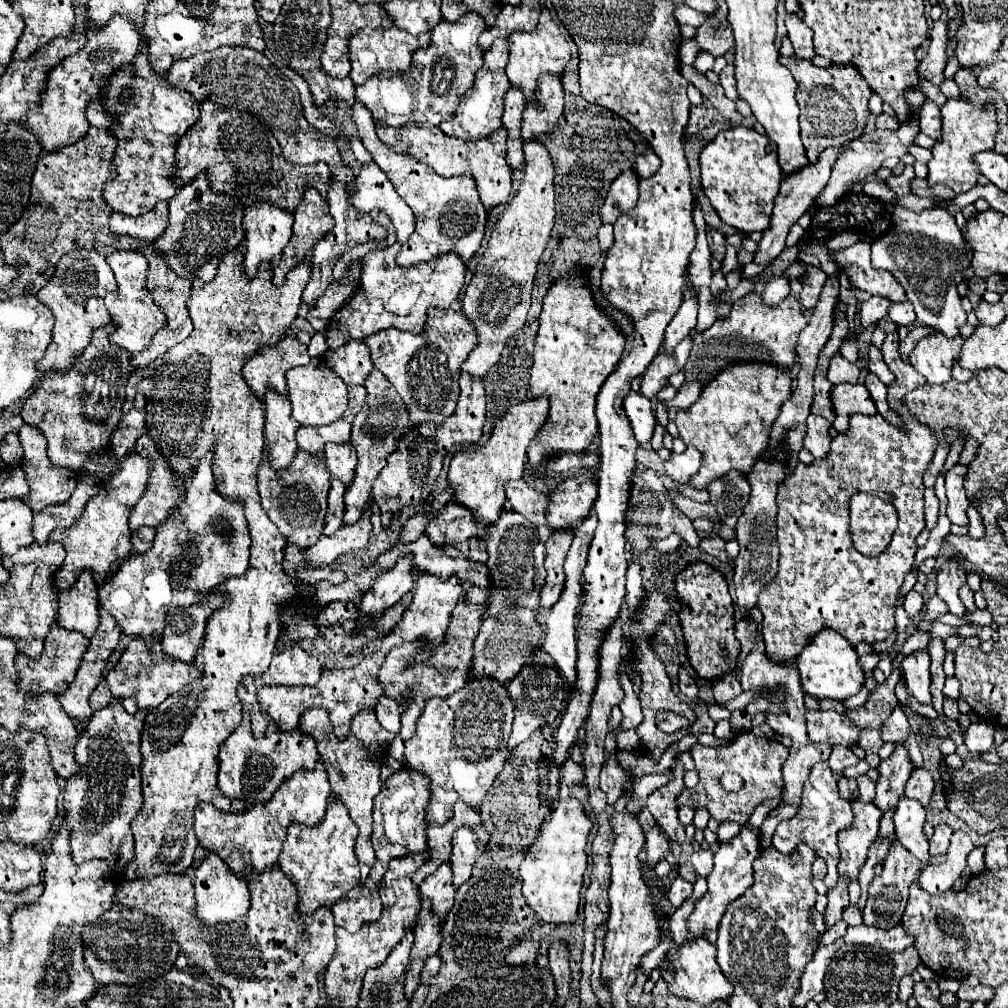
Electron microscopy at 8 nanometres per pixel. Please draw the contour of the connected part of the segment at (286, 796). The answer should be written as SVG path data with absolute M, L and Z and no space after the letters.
M321 762L313 772L297 772L281 788L275 790L273 798L265 806L253 806L241 814L225 814L213 804L201 802L195 808L195 836L199 846L205 852L217 854L235 876L249 882L257 876L257 870L265 872L265 868L277 868L277 858L285 840L285 832L289 824L319 824L327 810L327 798L331 794L331 786L327 780L327 772Z

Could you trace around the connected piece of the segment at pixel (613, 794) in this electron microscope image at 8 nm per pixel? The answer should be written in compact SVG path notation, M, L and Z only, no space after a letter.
M615 748L613 756L607 758L607 762L603 764L601 768L601 790L607 794L607 800L609 804L615 804L617 798L623 794L623 784L625 784L625 772L619 768L619 760L617 760L617 754L621 750Z

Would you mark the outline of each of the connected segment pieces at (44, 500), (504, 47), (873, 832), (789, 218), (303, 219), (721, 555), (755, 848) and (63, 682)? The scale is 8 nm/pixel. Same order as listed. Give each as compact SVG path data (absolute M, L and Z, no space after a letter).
M24 424L18 431L20 443L23 447L23 458L21 458L21 468L25 472L25 480L31 488L31 492L27 494L27 506L33 512L41 512L45 506L49 504L63 504L71 498L71 494L75 492L75 484L77 484L77 472L69 470L69 468L59 468L53 466L47 458L47 441L44 435L37 428L33 428Z
M495 40L491 50L485 52L485 62L481 70L475 74L475 84L465 96L461 98L461 104L453 116L453 120L443 122L439 128L453 138L461 138L465 142L483 140L485 136L493 134L497 128L501 128L501 112L503 112L503 96L509 90L509 80L505 76L505 64L507 64L509 44L507 40Z
M853 800L853 826L841 830L837 834L837 844L841 850L839 874L845 880L859 880L859 872L867 860L869 844L877 838L879 820L883 812L875 804L863 804L861 800Z
M843 144L843 146L833 146L833 148L825 148L825 154L821 152L817 164L807 164L805 168L799 168L797 172L793 172L793 176L785 176L783 182L781 182L781 190L775 198L775 208L773 208L773 216L771 216L771 224L769 228L763 232L763 238L761 242L757 244L757 252L753 256L753 262L755 264L761 264L761 266L767 266L771 264L783 250L785 250L785 238L789 234L789 228L811 208L813 200L821 194L821 190L825 188L825 184L829 182L829 176L831 176L831 168L833 164L837 162L837 156L841 152L845 152L849 148L849 144Z
M307 188L303 194L301 204L295 210L295 224L293 236L283 250L281 260L273 268L273 284L281 286L287 272L301 264L301 260L309 260L313 244L325 236L333 228L333 218L327 210L327 202L315 188Z
M707 536L699 540L699 548L705 550L711 556L717 556L719 560L729 560L729 556L725 554L725 540L721 536Z
M741 826L741 834L729 842L729 844L721 844L719 852L715 854L715 868L713 872L707 876L707 894L695 902L695 910L687 920L687 928L689 928L689 940L697 940L699 936L705 936L705 932L709 930L717 930L727 904L735 898L739 898L751 884L753 884L753 860L761 854L761 846L759 846L759 830L747 830L745 826Z
M53 624L47 638L45 638L45 650L41 654L39 660L31 660L23 654L17 656L17 674L19 674L19 688L27 694L27 696L35 696L35 694L43 694L43 692L53 692L53 694L61 694L67 684L73 680L77 668L79 668L79 660L87 648L89 640L81 638L81 634L77 632L69 632L63 630L59 624Z

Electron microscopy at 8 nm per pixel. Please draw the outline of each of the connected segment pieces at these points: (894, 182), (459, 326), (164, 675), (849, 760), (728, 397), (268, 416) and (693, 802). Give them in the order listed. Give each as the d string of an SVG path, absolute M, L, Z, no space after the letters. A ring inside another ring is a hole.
M907 166L907 170L903 170L899 176L887 178L885 184L887 184L889 190L893 190L893 192L897 194L897 198L901 198L901 196L907 196L907 194L911 192L911 190L909 190L909 182L911 182L913 176L915 176L915 174L913 174L913 168Z
M431 308L425 332L419 336L387 328L367 336L363 342L371 350L375 368L387 376L387 380L397 388L397 394L405 400L411 428L425 422L441 424L441 420L447 420L455 412L461 364L477 346L475 328L461 310Z
M133 640L121 654L119 662L105 676L113 696L135 698L139 710L157 708L167 696L179 692L183 686L187 686L189 682L199 680L199 678L201 678L201 672L195 664L185 664L185 662L169 658L163 650L161 642L153 642L153 646L147 646L143 640Z
M833 745L832 752L828 759L828 764L839 781L844 769L855 766L859 763L860 759L851 751L850 748L840 745Z
M737 364L719 372L717 378L709 384L709 388L701 392L699 400L691 408L677 412L675 418L675 424L679 428L679 438L687 446L695 446L703 454L703 464L699 472L689 478L689 484L693 484L699 490L705 490L713 480L727 476L731 470L737 470L743 476L747 476L753 470L753 466L759 462L759 456L767 450L771 424L777 418L781 404L789 396L791 396L791 378L787 370L779 370L767 364Z
M277 392L265 394L265 444L269 454L269 464L273 470L285 470L297 450L295 432L299 424L291 420L291 404L285 396Z
M739 732L733 742L723 746L695 744L691 748L691 756L695 760L695 770L699 772L699 784L695 786L695 792L683 792L681 796L677 796L677 806L705 806L711 818L715 818L717 822L733 820L737 824L745 824L755 806L781 794L781 766L787 760L787 748L779 740L759 738L753 732ZM725 772L741 774L743 788L739 792L723 790L721 776Z

